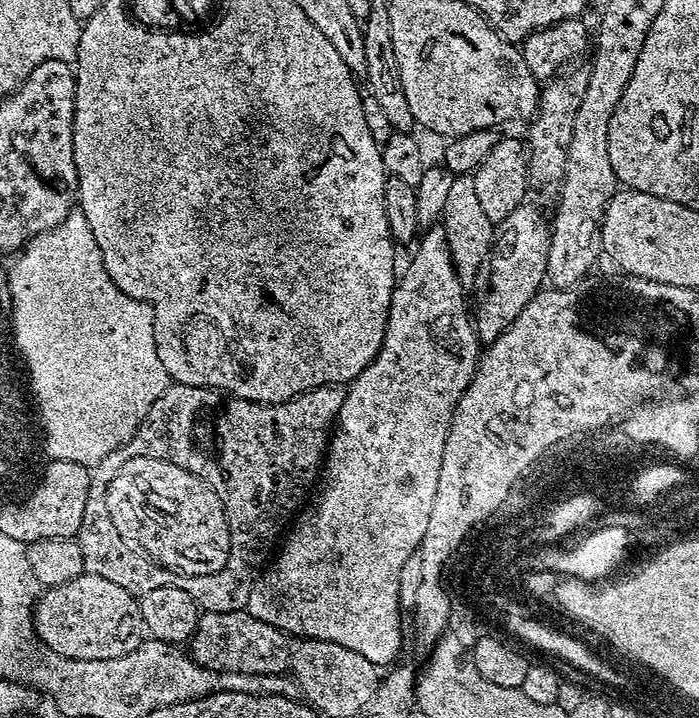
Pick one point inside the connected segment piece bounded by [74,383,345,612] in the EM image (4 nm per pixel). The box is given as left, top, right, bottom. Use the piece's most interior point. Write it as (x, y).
(261, 458)

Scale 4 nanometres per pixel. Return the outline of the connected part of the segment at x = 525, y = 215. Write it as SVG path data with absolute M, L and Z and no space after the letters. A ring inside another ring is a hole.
M525 202L510 213L505 220L499 221L494 232L492 250L488 253L486 261L486 272L488 268L488 285L484 288L484 293L474 300L474 323L476 325L476 335L484 342L496 342L503 337L504 331L511 326L514 318L522 314L522 310L541 291L540 283L545 283L548 271L546 270L546 258L550 250L550 220L547 216L536 208L531 208L531 203Z

